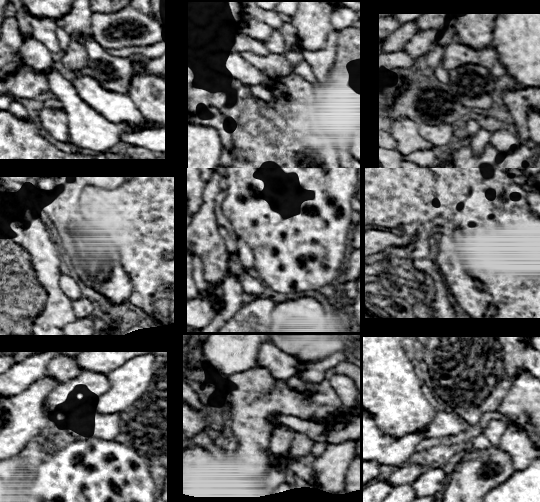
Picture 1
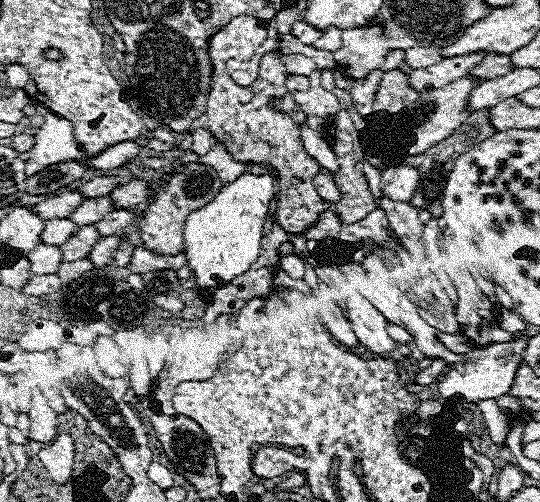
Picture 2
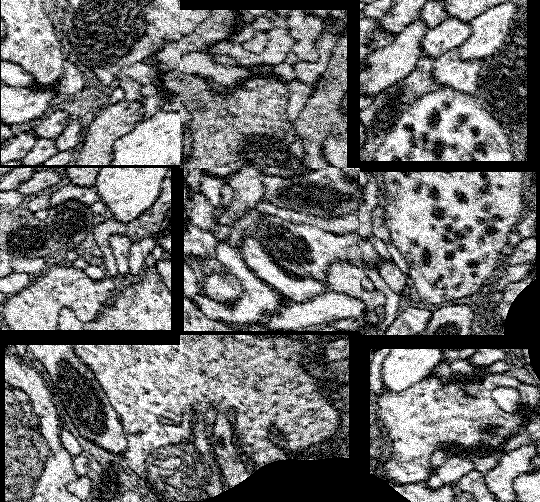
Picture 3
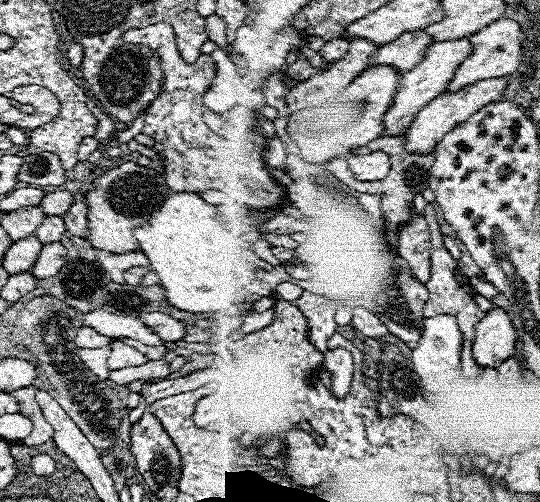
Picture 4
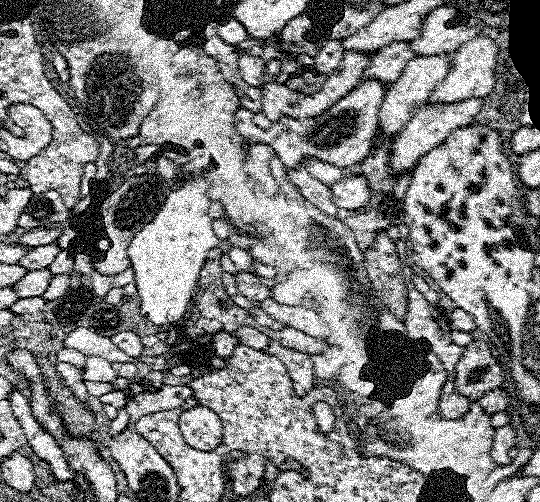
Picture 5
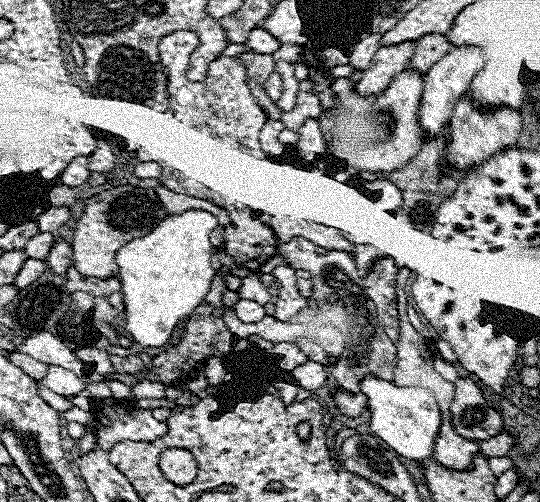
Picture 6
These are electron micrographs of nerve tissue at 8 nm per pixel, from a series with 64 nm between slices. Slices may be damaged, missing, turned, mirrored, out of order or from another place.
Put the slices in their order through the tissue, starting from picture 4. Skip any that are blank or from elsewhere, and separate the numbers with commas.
4, 5, 6, 2, 1, 3

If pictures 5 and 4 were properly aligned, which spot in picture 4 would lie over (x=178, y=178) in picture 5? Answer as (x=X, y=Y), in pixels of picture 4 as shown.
(x=178, y=180)

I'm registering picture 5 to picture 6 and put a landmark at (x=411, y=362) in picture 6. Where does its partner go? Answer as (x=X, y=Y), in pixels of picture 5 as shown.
(x=421, y=331)

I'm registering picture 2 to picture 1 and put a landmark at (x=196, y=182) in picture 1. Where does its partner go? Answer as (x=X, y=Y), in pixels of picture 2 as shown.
(x=416, y=223)

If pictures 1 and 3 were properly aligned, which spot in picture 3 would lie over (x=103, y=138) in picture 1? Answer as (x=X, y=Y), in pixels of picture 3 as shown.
(x=292, y=320)

